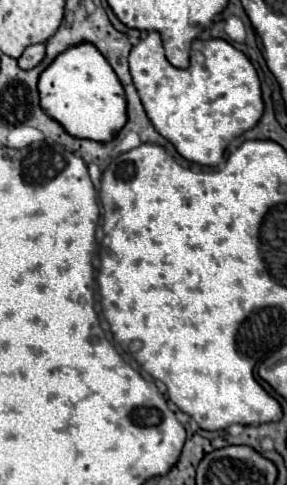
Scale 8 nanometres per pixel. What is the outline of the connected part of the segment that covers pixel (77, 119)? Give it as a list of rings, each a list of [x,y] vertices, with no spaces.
[[[79,43],[59,53],[39,75],[37,89],[43,113],[57,121],[65,133],[75,139],[109,143],[127,123],[127,99],[123,85],[101,51],[91,43]]]

